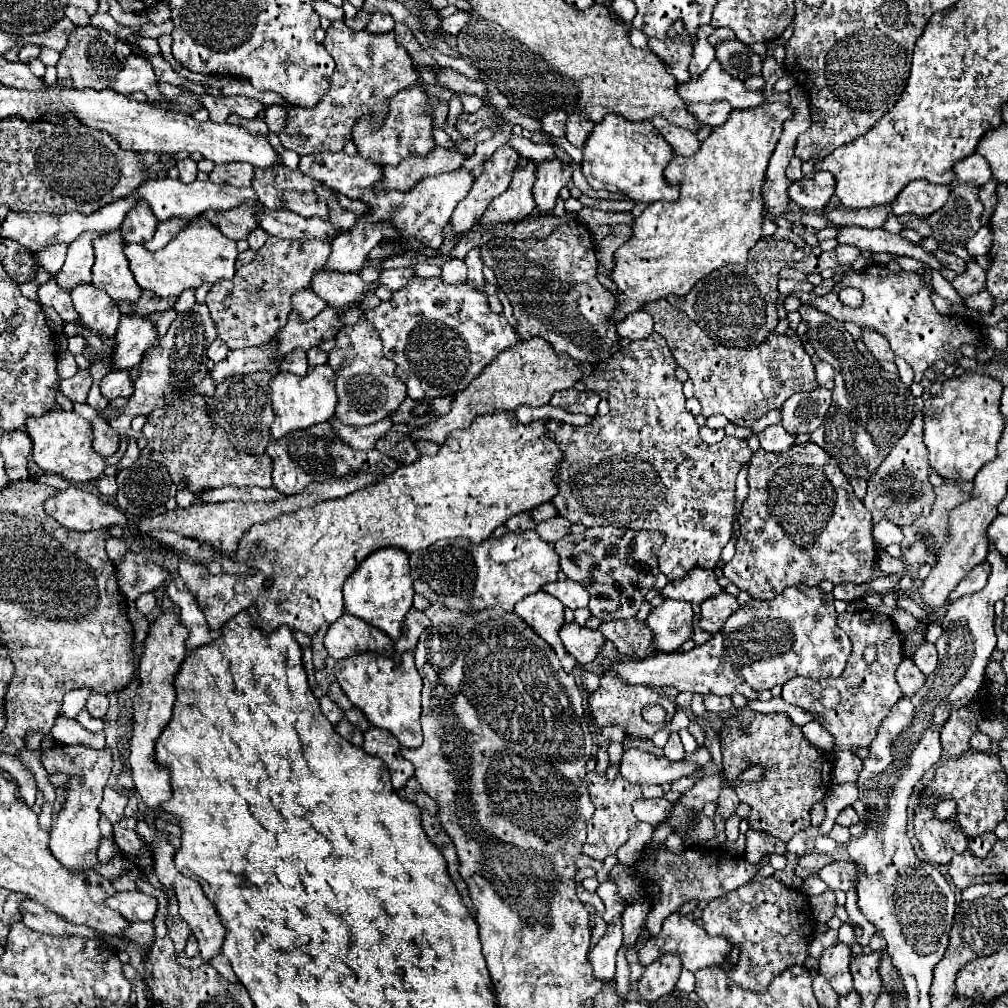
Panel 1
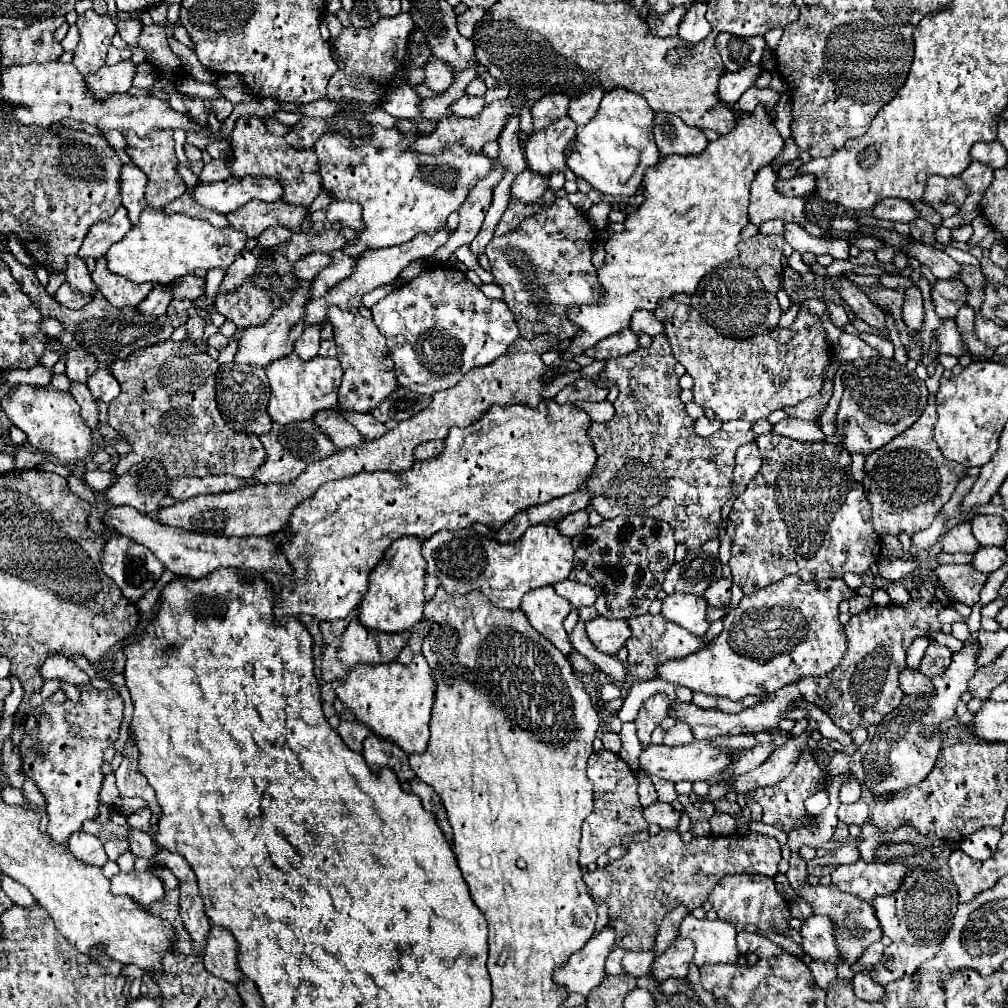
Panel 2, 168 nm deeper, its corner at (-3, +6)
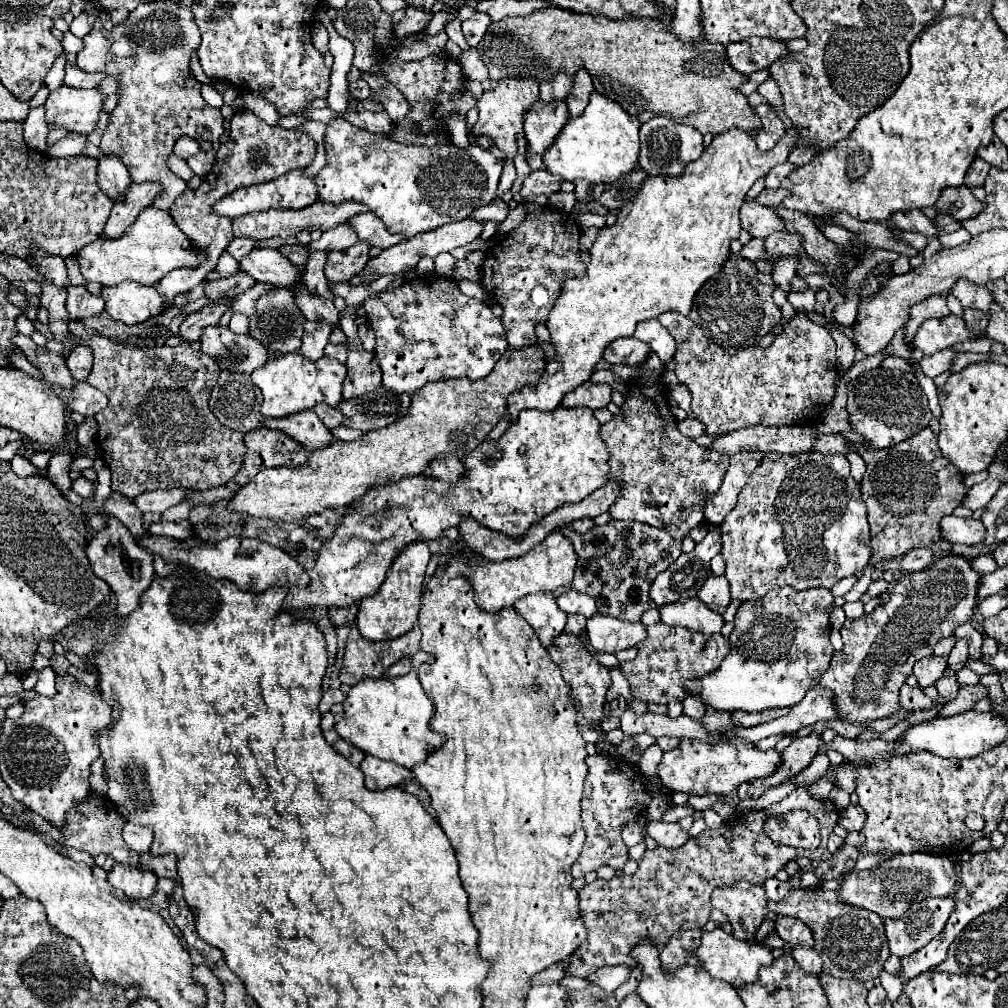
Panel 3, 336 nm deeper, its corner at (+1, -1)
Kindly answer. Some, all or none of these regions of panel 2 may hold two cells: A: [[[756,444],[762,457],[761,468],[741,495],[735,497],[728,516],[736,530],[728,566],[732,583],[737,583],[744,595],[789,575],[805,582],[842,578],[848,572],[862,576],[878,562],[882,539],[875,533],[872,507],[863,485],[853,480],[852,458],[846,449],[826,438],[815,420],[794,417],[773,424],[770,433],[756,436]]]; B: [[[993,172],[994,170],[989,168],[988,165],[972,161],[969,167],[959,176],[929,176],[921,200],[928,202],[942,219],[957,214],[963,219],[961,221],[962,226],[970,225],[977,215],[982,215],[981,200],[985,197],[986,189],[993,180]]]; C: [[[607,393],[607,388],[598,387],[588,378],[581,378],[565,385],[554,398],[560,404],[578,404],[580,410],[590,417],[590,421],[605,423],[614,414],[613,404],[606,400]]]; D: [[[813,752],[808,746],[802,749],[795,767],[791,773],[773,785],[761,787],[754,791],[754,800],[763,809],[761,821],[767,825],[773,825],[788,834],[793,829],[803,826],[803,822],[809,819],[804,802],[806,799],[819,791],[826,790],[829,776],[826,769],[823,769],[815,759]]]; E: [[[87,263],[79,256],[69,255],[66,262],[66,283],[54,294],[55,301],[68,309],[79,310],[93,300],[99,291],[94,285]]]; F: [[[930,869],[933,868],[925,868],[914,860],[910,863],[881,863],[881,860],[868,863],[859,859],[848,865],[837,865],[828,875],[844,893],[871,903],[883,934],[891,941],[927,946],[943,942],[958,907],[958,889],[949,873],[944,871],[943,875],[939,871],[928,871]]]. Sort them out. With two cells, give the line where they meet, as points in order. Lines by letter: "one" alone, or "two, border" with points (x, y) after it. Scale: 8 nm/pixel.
A: two, border (770, 432), (800, 441), (827, 439)
B: two, border (957, 176), (965, 188), (964, 201), (957, 209), (957, 213)
C: two, border (605, 400), (581, 401), (578, 404)
D: one
E: two, border (66, 283), (74, 291), (87, 293), (92, 296)
F: two, border (925, 868), (911, 868), (894, 891), (889, 895), (876, 896), (870, 902)

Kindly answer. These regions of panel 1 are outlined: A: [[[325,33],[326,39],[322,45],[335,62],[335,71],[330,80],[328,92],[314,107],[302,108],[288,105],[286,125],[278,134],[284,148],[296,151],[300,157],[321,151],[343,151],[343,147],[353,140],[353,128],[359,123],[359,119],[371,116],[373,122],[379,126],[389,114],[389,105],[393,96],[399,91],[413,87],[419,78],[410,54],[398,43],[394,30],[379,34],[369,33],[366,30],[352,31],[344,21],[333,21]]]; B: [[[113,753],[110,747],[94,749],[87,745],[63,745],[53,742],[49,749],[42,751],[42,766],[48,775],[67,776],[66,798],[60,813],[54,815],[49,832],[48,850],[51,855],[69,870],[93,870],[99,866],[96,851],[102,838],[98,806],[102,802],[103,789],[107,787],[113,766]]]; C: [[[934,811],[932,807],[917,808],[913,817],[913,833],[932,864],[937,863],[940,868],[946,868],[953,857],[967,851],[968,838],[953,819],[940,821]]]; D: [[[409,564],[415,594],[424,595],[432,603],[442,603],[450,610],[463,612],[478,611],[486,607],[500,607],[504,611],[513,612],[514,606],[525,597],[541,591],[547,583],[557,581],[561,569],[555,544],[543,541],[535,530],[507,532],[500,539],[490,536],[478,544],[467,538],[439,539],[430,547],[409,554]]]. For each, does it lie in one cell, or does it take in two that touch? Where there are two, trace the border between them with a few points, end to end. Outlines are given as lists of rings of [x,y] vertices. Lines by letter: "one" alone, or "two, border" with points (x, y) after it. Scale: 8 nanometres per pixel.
A: one
B: one
C: one
D: one

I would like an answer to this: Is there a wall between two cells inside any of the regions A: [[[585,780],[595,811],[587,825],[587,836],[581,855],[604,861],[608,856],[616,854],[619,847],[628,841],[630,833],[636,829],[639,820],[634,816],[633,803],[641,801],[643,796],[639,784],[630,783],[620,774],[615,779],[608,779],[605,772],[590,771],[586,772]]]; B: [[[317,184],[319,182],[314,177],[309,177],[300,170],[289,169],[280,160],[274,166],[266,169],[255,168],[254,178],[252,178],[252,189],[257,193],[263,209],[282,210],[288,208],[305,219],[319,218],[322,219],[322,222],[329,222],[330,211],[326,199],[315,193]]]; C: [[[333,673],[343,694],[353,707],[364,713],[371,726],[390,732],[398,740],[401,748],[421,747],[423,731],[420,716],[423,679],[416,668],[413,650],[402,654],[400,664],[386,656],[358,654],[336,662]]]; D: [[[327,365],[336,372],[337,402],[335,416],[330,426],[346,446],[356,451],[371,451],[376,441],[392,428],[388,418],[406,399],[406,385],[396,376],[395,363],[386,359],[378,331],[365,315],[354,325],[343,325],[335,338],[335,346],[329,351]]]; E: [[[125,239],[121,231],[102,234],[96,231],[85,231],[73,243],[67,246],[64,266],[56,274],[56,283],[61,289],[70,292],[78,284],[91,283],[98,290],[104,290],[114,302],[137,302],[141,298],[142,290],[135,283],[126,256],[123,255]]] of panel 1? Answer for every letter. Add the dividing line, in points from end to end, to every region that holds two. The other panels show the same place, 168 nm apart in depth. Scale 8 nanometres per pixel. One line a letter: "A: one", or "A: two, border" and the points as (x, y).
A: one
B: two, border (314, 192), (306, 191), (300, 193), (288, 191), (282, 198), (285, 207)
C: one
D: two, border (334, 417), (345, 424), (352, 424), (354, 426), (371, 424), (382, 418), (387, 418)
E: two, border (102, 235), (92, 243), (94, 261), (90, 269), (91, 282)

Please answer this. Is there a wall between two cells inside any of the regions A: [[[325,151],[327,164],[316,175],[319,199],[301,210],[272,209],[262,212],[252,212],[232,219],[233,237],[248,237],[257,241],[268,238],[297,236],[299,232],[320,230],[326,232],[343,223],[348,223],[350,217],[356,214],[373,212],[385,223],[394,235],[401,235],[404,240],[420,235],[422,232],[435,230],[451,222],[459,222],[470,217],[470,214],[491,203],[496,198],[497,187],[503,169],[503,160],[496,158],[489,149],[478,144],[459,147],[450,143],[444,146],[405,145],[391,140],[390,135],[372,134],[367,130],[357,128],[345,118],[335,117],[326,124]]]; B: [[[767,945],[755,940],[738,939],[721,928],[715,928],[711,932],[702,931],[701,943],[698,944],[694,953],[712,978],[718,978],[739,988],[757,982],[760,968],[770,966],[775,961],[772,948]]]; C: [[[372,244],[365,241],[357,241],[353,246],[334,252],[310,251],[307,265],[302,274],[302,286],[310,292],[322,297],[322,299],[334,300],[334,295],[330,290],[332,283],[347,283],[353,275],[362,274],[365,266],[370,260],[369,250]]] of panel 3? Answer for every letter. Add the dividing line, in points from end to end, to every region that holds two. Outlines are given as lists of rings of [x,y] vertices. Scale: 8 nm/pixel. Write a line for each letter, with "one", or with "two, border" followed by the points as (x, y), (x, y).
A: two, border (319, 199), (333, 203), (352, 200), (363, 203), (370, 210)
B: one
C: two, border (328, 252), (323, 272), (330, 284)

